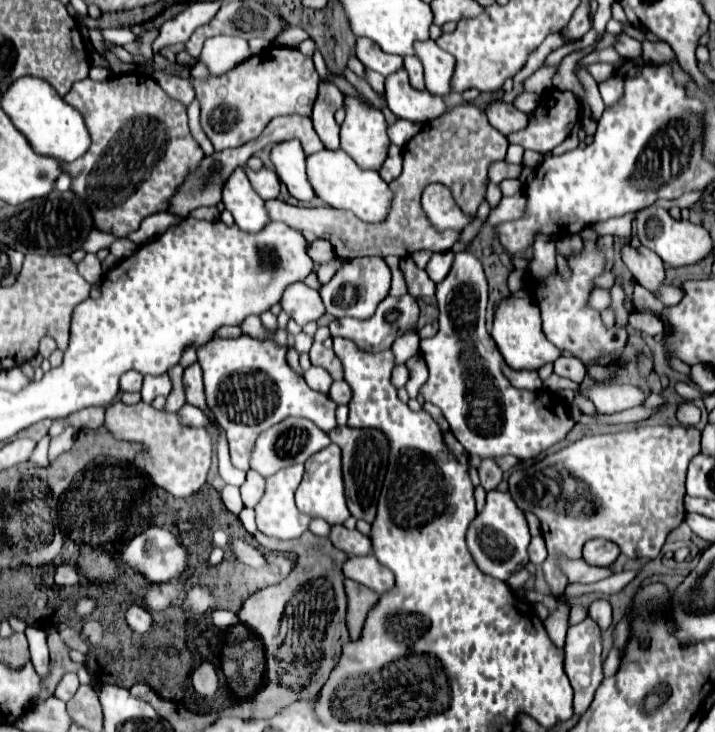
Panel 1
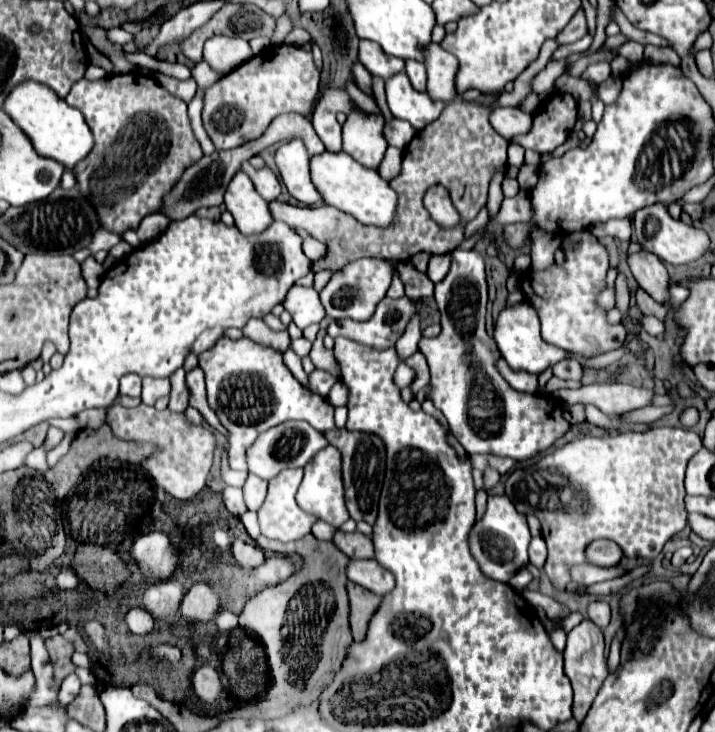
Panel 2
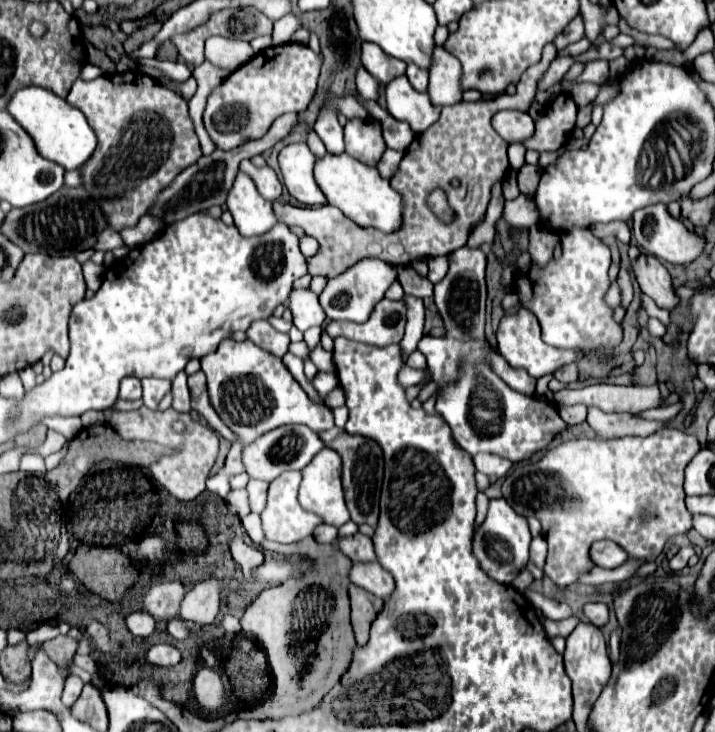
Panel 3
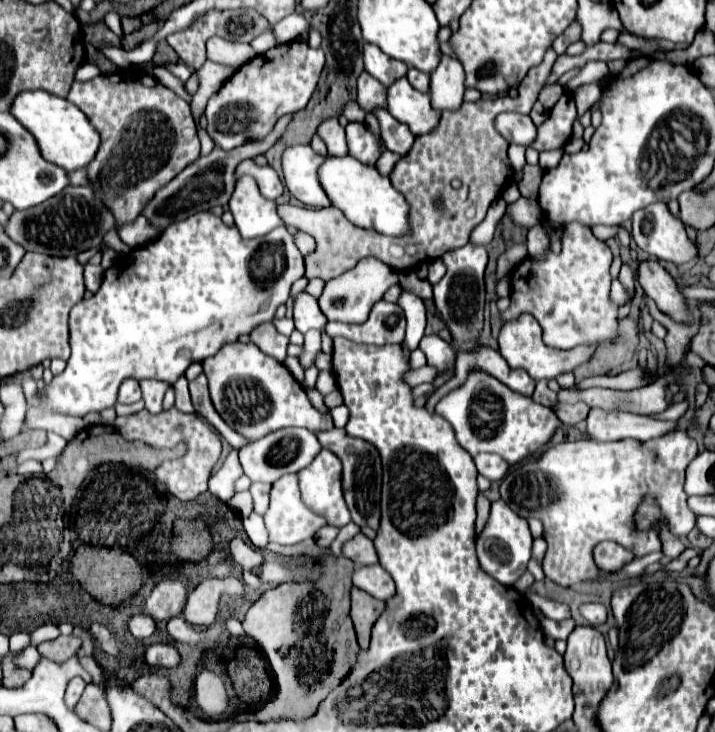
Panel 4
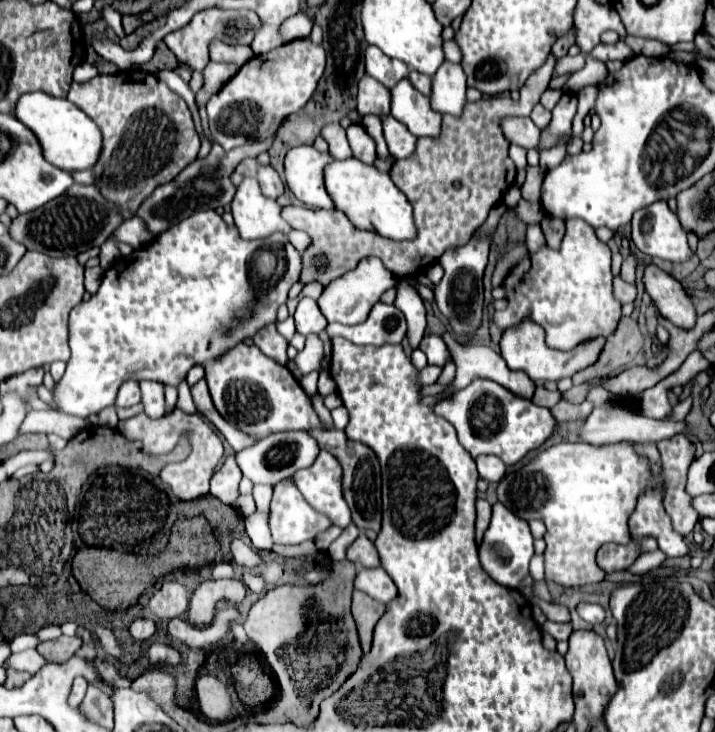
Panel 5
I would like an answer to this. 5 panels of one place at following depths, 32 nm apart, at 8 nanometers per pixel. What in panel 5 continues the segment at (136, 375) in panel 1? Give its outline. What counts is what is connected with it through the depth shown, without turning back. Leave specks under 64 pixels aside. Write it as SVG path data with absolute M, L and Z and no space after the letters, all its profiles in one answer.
M126 380L120 390L118 390L118 398L116 398L116 406L134 406L140 402L140 388L138 382L134 380Z

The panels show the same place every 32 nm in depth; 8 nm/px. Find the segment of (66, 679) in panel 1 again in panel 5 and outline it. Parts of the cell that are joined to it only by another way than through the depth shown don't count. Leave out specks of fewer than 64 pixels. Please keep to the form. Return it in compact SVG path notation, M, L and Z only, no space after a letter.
M82 676L74 678L72 690L70 690L70 694L68 694L68 704L72 704L72 708L76 708L76 706L82 702L82 698L84 698L84 694L86 694L86 688L88 688L88 682L86 682Z

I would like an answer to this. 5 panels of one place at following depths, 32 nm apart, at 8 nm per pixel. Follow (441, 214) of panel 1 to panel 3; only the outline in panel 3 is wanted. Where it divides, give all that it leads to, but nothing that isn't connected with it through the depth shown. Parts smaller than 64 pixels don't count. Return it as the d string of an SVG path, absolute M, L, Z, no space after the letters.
M432 190L428 194L428 206L432 208L432 212L436 214L438 220L444 220L444 222L452 222L454 220L454 214L450 210L450 204L444 196L444 190Z

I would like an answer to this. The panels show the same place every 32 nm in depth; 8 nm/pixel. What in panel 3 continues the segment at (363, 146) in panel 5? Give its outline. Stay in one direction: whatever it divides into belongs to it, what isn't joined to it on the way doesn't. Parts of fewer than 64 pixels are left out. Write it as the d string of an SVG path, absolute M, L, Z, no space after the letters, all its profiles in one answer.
M350 118L344 126L344 146L346 154L360 160L362 164L376 166L386 150L378 120Z

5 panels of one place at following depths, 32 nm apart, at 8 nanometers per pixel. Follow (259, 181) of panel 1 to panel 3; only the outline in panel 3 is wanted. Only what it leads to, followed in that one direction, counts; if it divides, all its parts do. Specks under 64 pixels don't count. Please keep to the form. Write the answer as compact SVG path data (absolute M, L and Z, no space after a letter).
M244 160L244 162L240 164L240 172L246 172L246 174L256 182L258 192L260 192L266 200L274 202L274 200L282 194L282 184L280 184L276 172L274 172L270 166L256 168L250 160Z

